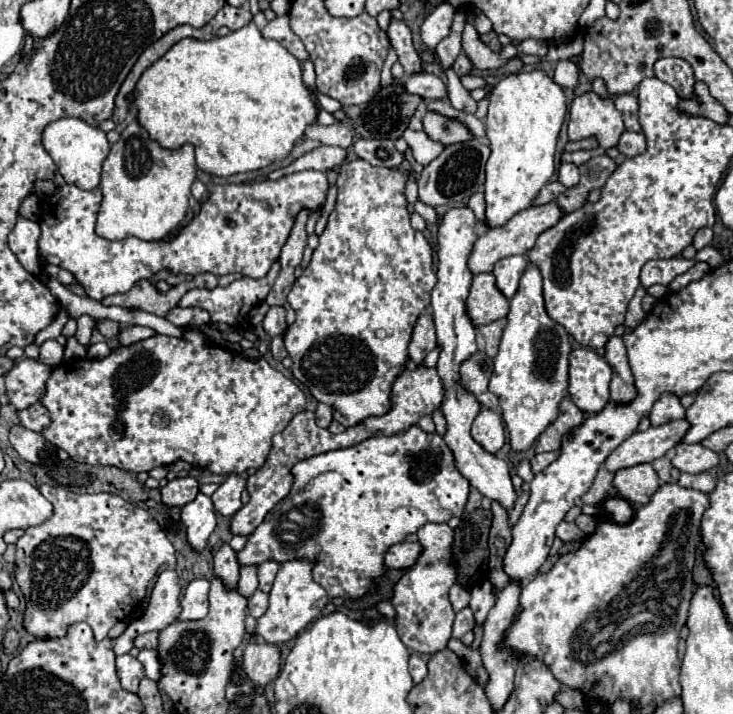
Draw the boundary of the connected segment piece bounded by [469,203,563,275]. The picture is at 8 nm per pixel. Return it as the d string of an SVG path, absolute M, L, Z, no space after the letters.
M547 203L547 205L539 205L539 207L529 207L529 209L523 209L519 211L517 215L513 215L503 227L491 227L487 229L473 245L473 251L469 255L469 269L473 275L479 275L479 273L491 273L493 271L493 265L503 259L503 257L509 257L509 255L527 255L537 237L547 231L549 227L553 227L559 219L561 219L561 209L555 205L555 203Z

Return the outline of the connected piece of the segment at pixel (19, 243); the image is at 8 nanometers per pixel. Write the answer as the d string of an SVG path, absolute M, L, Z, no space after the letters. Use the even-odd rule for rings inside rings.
M17 217L17 223L9 235L9 247L19 259L19 263L33 275L41 273L39 267L39 249L37 249L37 237L41 235L39 223L33 219Z

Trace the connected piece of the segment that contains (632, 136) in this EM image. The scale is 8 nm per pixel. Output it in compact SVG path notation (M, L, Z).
M625 131L619 139L617 145L619 153L625 157L635 157L641 155L645 151L645 135L643 133L633 133L633 131Z

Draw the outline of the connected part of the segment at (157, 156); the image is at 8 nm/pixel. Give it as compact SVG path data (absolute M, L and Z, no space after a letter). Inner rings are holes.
M137 119L131 121L103 161L99 185L103 201L95 231L105 239L125 239L129 235L143 241L163 239L179 227L189 209L195 171L195 149L191 143L185 143L179 149L165 149L149 137L147 129L141 127Z

